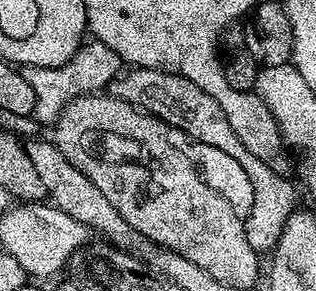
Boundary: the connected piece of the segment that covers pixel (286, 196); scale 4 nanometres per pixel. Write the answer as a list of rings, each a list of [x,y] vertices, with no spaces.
[[[133,68],[113,79],[108,85],[107,92],[111,96],[121,98],[133,106],[138,106],[141,110],[157,110],[161,118],[169,118],[169,122],[181,122],[185,130],[193,130],[197,138],[203,139],[205,147],[219,153],[228,151],[235,158],[240,158],[242,166],[252,175],[252,182],[255,183],[256,205],[251,207],[251,216],[244,222],[247,240],[251,248],[258,252],[269,252],[276,247],[277,238],[281,234],[281,229],[289,215],[294,213],[297,202],[297,190],[288,181],[286,175],[276,174],[259,156],[251,156],[247,148],[243,148],[243,140],[235,136],[231,129],[231,124],[227,124],[227,116],[223,116],[223,108],[203,92],[191,80],[187,80],[178,74],[168,74],[162,70],[143,70]]]

